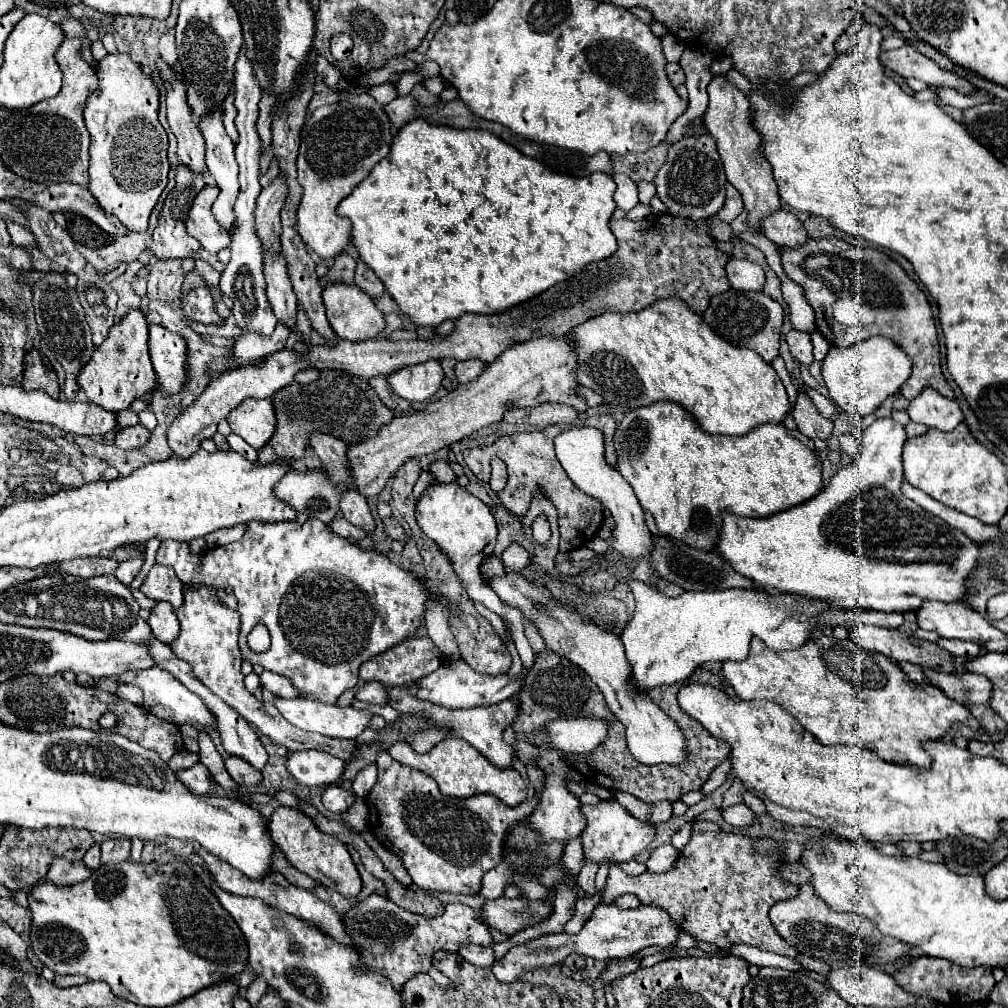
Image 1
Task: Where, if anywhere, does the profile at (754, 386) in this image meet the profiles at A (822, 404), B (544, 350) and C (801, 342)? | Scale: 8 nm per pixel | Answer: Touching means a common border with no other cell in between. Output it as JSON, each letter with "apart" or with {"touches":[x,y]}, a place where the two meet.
{"A":"apart","B":{"touches":[578,358]},"C":"apart"}

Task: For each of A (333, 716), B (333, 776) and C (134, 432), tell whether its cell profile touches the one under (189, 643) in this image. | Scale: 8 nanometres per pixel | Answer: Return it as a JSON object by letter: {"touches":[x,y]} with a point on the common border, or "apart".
{"A":{"touches":[307,730]},"B":{"touches":[323,752]},"C":"apart"}

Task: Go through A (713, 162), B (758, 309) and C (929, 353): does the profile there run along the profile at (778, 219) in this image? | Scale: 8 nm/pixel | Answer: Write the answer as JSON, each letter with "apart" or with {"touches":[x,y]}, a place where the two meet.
{"A":"apart","B":"apart","C":{"touches":[794,248]}}

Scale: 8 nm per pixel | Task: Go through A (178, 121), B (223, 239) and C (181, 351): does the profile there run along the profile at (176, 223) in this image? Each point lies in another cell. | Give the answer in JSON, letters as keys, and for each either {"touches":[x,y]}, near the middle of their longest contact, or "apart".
{"A":{"touches":[191,171]},"B":{"touches":[187,217]},"C":"apart"}

